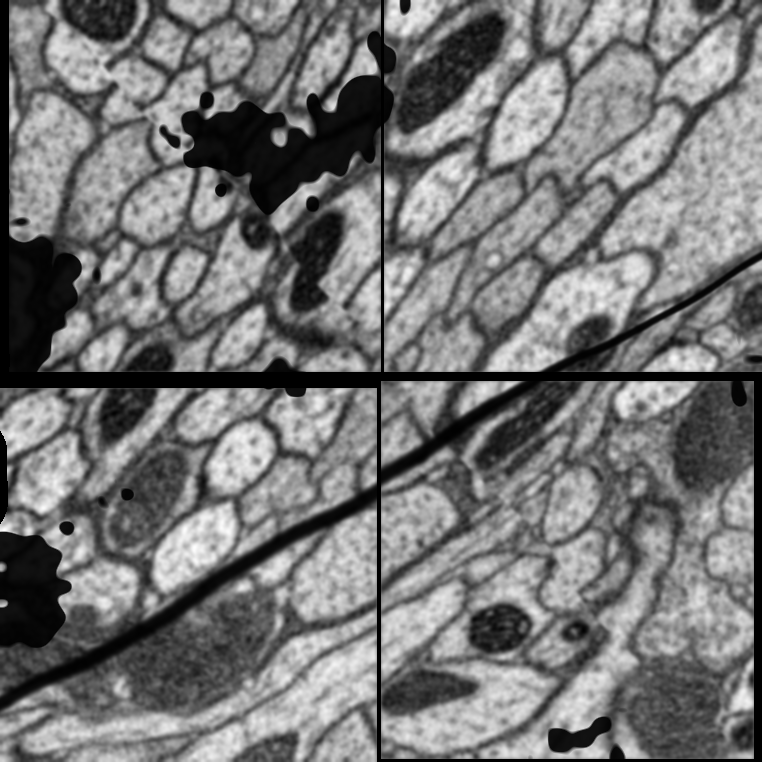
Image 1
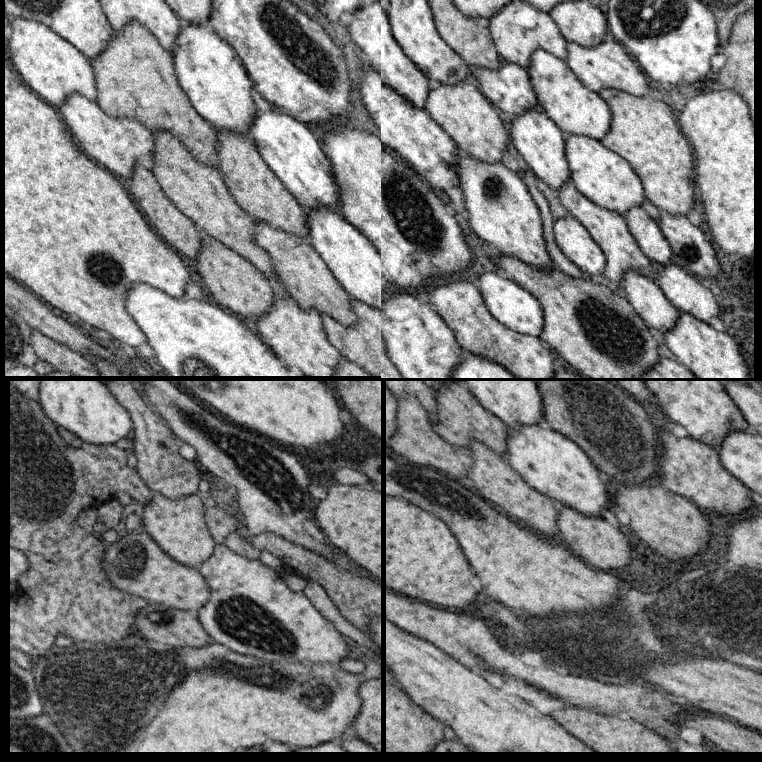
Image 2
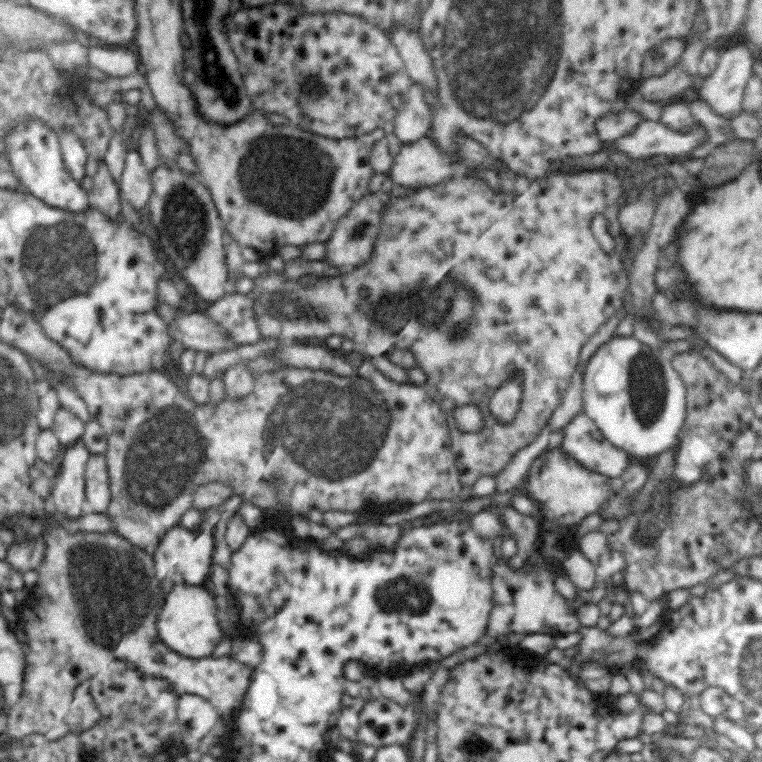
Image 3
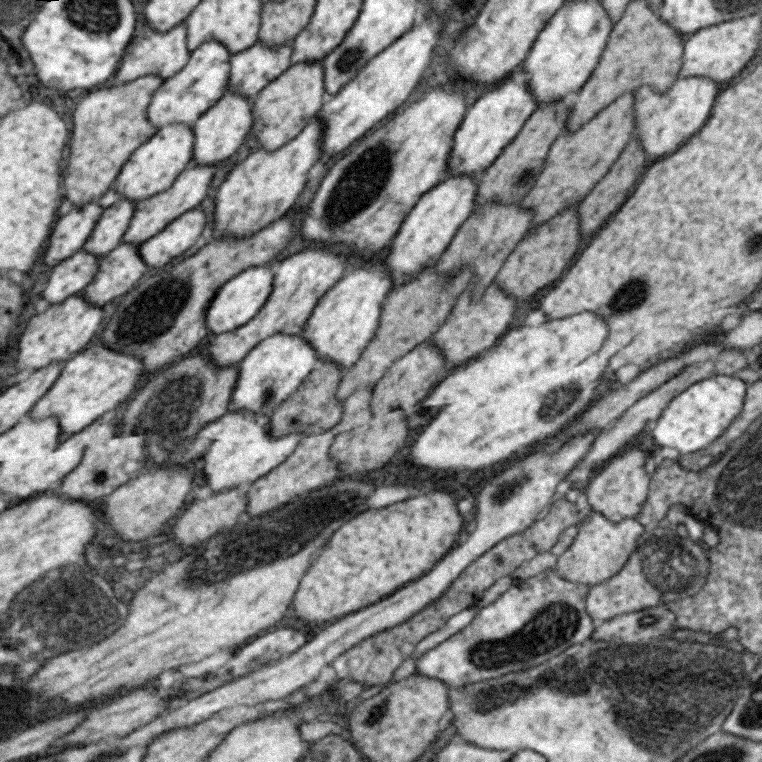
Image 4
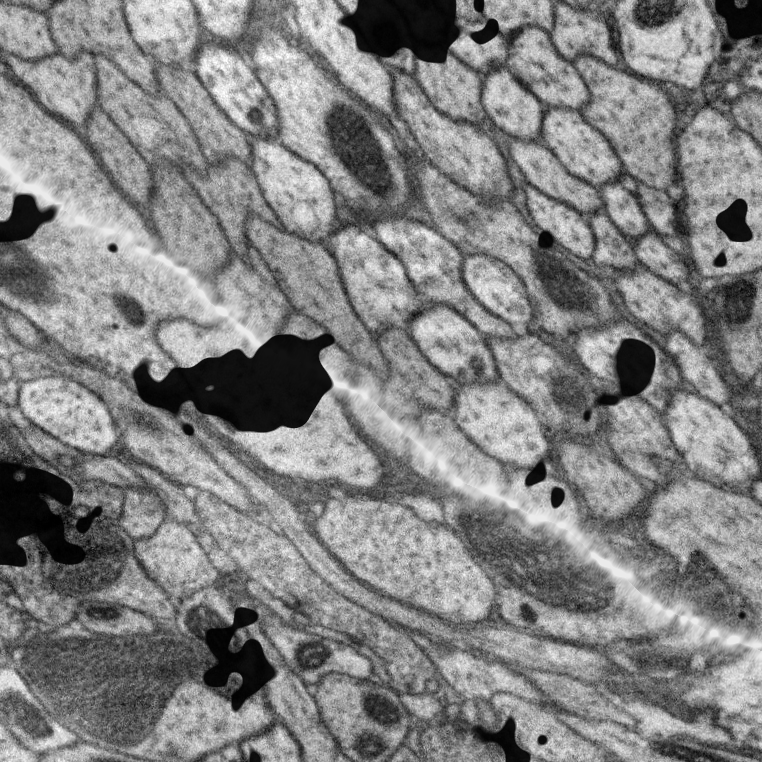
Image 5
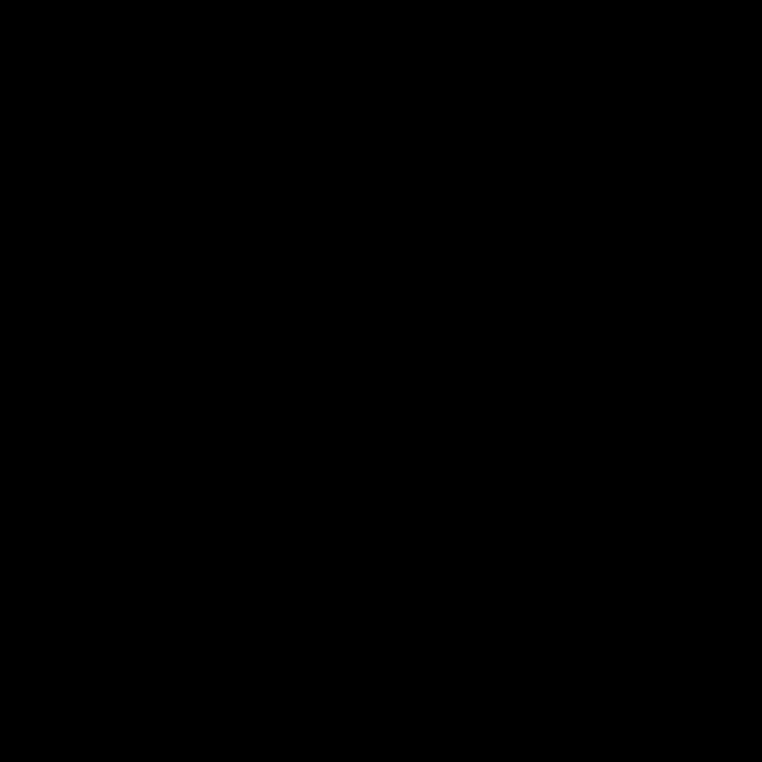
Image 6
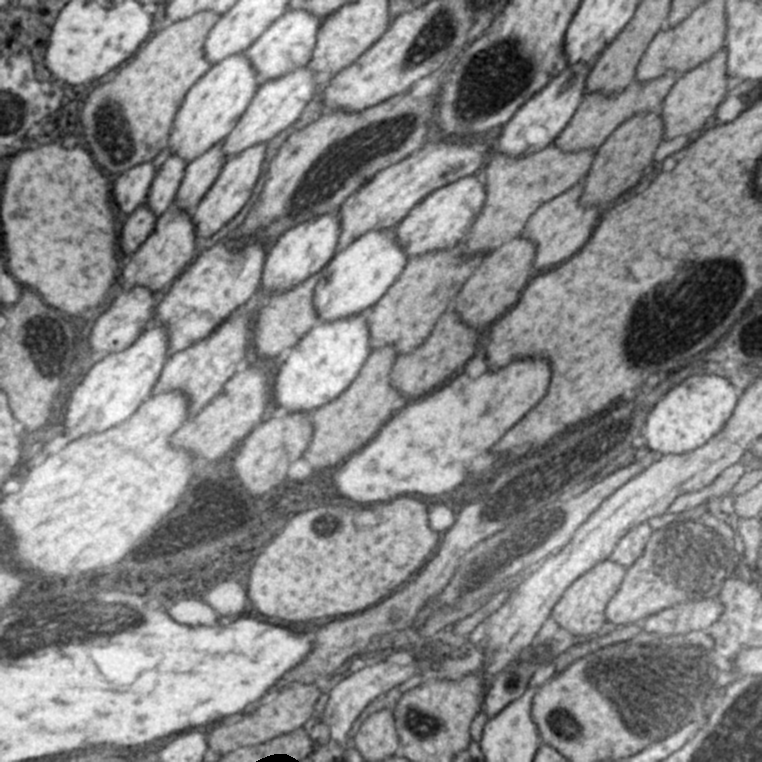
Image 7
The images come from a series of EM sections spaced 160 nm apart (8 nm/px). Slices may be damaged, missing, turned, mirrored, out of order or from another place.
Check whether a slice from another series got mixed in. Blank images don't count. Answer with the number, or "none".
3

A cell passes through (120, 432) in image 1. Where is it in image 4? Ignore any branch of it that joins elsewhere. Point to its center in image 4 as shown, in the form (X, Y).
(162, 319)

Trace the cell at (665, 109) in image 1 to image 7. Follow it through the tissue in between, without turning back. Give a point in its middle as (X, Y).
(758, 40)

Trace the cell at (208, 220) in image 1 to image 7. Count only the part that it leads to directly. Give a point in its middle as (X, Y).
(284, 48)

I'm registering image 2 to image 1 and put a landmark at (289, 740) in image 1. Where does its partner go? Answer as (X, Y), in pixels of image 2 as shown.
(460, 716)

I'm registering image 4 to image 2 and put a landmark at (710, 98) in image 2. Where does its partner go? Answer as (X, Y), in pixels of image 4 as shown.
(28, 105)

